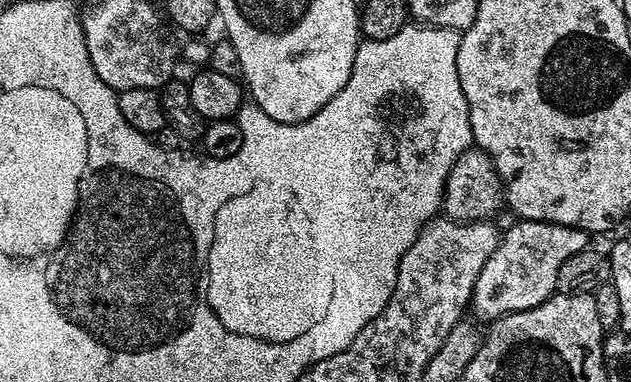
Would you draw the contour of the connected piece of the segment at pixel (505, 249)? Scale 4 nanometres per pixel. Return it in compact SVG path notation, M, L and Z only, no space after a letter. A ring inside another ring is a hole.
M533 219L513 222L501 234L500 243L494 249L490 261L486 261L486 265L474 285L470 304L471 314L476 314L477 320L495 321L503 316L513 315L516 311L536 307L539 303L551 299L556 291L558 269L562 269L562 265L574 253L585 250L589 246L588 239L590 239L589 232L579 231L576 227L562 227L558 223L539 223Z

